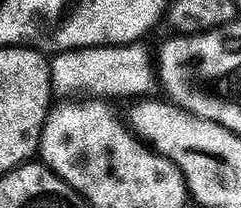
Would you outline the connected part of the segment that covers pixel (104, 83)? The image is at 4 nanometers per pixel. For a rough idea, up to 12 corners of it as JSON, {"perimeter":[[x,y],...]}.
{"perimeter":[[143,44],[61,51],[57,90],[108,97],[148,95],[154,57]]}

